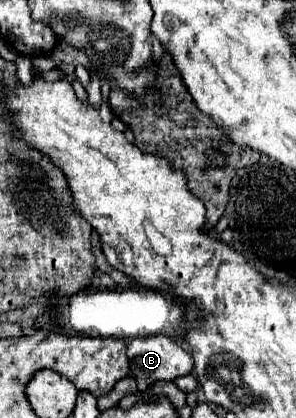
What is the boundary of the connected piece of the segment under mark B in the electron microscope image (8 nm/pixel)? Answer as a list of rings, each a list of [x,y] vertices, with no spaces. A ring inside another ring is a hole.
[[[165,335],[129,341],[127,357],[129,375],[137,381],[139,391],[151,389],[157,381],[173,383],[177,377],[193,371],[189,353]]]

